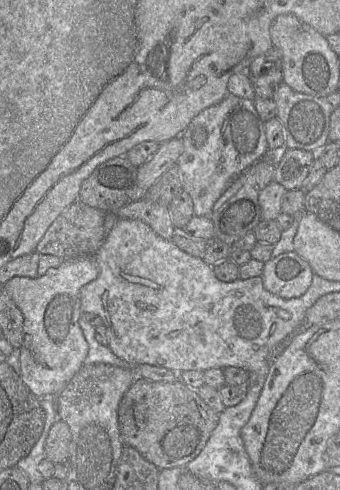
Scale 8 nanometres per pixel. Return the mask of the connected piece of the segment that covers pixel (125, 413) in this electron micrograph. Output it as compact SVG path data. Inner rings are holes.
M136 378L122 397L118 408L118 422L124 446L135 448L159 470L185 467L204 449L219 422L219 414L208 406L195 389L176 382L154 382Z

